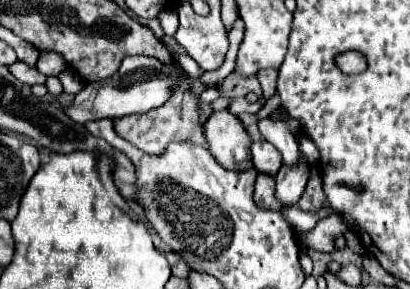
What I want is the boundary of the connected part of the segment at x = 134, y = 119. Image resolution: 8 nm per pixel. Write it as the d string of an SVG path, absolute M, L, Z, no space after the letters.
M187 75L179 77L179 85L175 85L175 89L171 89L171 97L161 107L157 107L151 113L127 115L127 117L115 119L113 125L115 125L115 131L119 133L119 137L133 143L137 149L141 149L147 155L161 155L161 153L165 153L167 145L175 143L175 141L189 141L189 143L207 147L203 127L199 123L199 97L191 93L191 79Z

